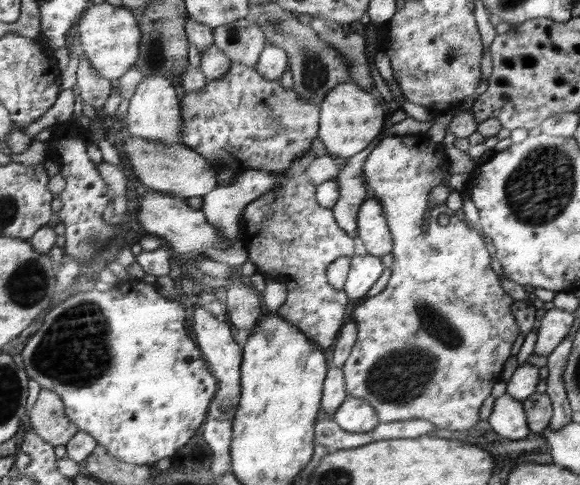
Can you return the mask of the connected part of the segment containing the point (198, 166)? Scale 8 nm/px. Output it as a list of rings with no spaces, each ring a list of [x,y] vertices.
[[[131,136],[124,143],[125,155],[135,177],[149,190],[166,192],[187,199],[202,197],[217,187],[217,169],[195,149],[183,144],[158,144],[151,140]]]

